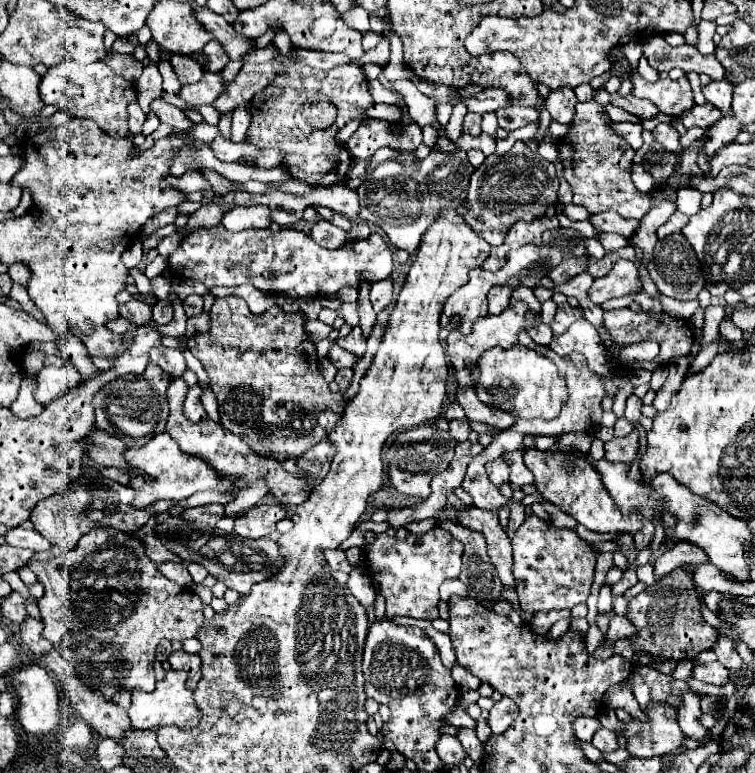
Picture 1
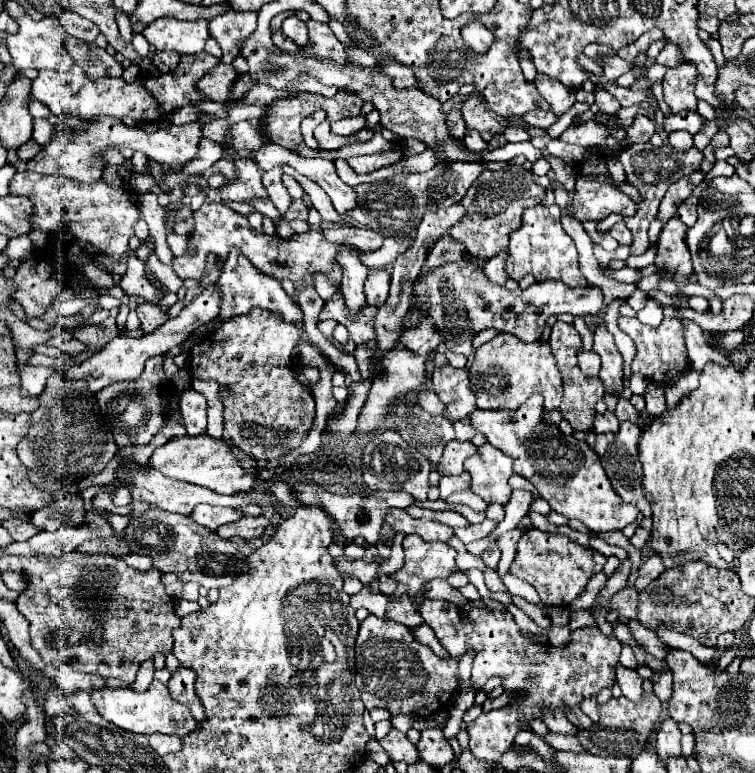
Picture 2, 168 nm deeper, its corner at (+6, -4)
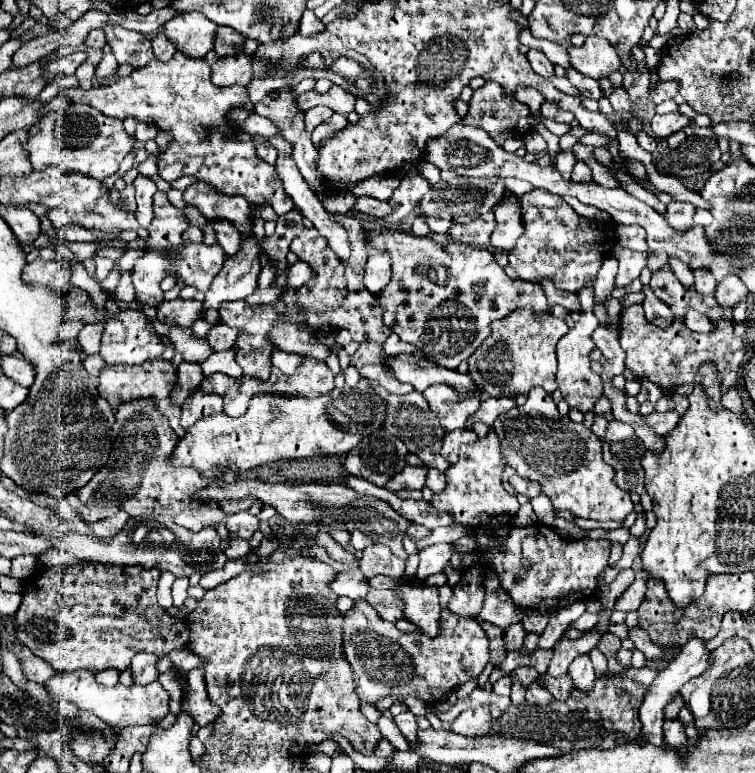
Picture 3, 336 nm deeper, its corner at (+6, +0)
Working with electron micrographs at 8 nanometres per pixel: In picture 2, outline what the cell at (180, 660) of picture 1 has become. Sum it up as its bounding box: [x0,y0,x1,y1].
[167,667,205,721]

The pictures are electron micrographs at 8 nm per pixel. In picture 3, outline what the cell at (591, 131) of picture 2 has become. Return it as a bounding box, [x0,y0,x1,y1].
[463,81,571,145]

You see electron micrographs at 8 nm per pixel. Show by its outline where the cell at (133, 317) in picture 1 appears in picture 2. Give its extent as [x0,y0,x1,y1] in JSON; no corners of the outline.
[137,303,167,333]

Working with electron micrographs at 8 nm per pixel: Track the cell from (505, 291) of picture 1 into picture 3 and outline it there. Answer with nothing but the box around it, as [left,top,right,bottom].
[491,193,521,253]

